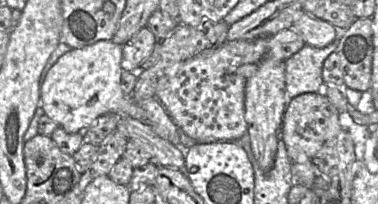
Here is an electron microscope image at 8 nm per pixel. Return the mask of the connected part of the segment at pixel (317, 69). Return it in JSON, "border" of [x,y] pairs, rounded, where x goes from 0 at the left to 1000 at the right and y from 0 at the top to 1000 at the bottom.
{"border":[[[892,142],[892,172],[870,221],[839,235],[807,221],[754,304],[759,515],[783,471],[807,456],[844,456],[860,402],[854,314],[870,270],[892,245],[913,147]]]}

